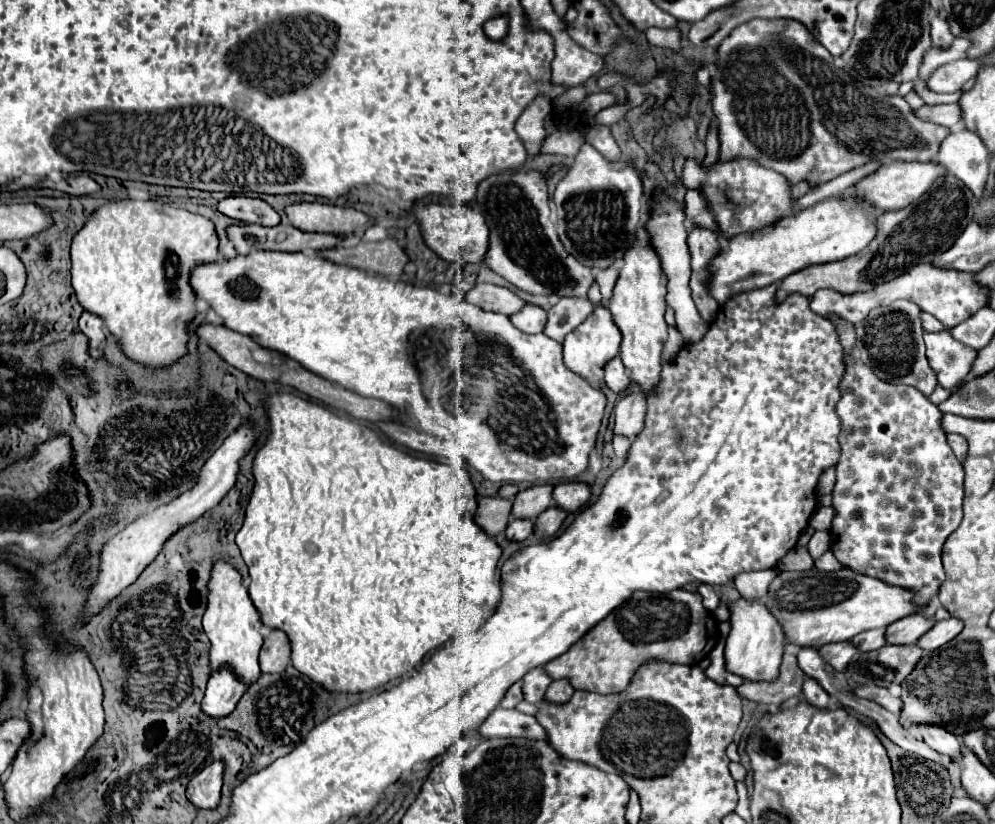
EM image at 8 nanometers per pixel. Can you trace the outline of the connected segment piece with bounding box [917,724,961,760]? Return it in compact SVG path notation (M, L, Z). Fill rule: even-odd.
M917 724L917 728L921 728L921 736L923 740L939 754L943 754L947 760L955 760L961 756L961 746L957 742L957 738L947 732L945 728L937 726L937 724Z

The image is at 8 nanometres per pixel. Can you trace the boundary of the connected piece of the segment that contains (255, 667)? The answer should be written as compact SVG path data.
M225 560L213 562L211 578L209 578L209 594L207 594L207 608L203 614L203 628L211 640L211 666L217 668L225 662L245 678L245 682L253 682L257 674L261 674L257 656L263 646L263 636L259 632L261 616L253 606L247 586L235 566Z

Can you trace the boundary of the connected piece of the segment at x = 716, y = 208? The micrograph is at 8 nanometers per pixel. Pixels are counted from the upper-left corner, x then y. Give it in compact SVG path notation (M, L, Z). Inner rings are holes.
M687 160L683 168L683 182L689 190L697 188L711 202L711 210L715 212L721 238L731 238L739 232L753 232L757 228L765 228L777 222L781 216L789 214L793 204L791 186L781 178L781 174L773 170L765 170L753 160L731 160L717 162L711 168L703 168L695 160Z

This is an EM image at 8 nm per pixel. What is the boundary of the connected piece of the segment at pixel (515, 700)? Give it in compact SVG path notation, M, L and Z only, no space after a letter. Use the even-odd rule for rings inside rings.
M515 682L506 692L500 702L501 708L516 708L517 704L523 700L523 692L521 692L521 682Z

